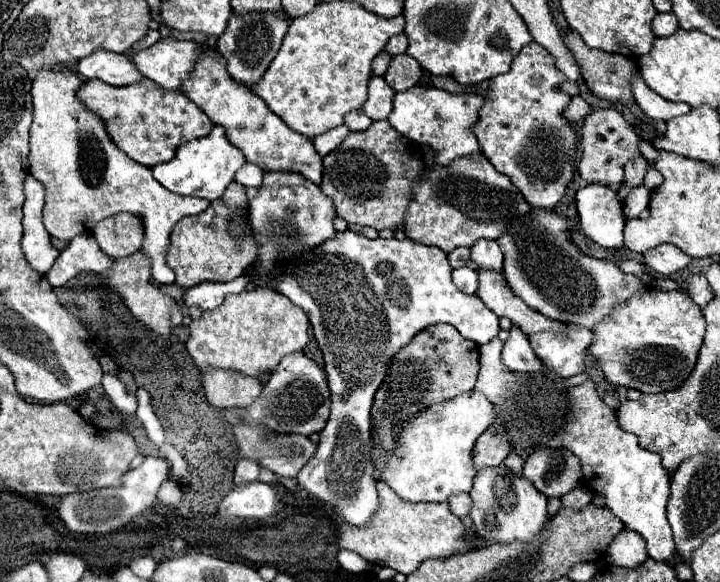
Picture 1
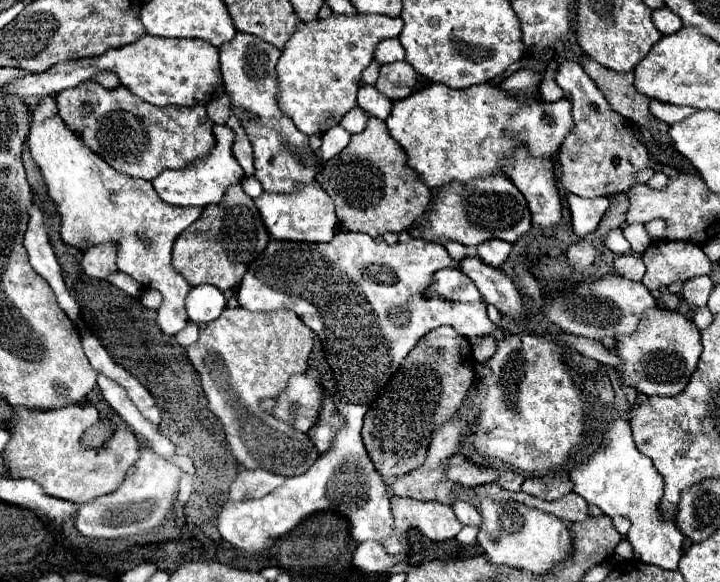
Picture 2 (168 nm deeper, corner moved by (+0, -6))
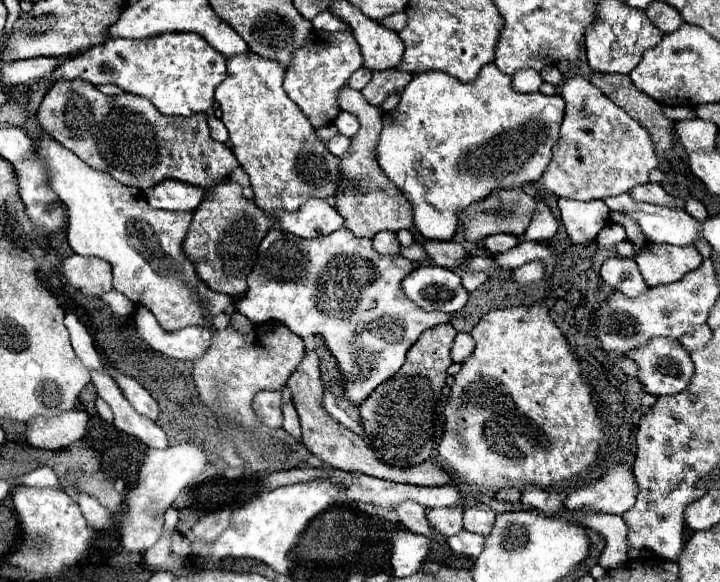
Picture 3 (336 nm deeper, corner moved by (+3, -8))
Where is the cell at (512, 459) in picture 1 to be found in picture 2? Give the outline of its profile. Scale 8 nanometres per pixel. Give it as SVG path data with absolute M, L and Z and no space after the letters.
M507 470L507 472L503 472L503 474L499 476L497 484L499 484L501 488L505 488L505 490L517 492L517 490L521 490L521 484L523 484L523 480L525 480L525 476L523 476L523 474L519 474L519 472L513 472L513 470Z

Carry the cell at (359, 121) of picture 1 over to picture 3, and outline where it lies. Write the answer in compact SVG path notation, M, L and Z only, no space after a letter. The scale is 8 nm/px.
M340 112L338 118L334 120L334 126L338 128L340 134L344 134L348 138L352 138L358 132L358 128L360 128L358 118L354 114L350 114L350 112Z

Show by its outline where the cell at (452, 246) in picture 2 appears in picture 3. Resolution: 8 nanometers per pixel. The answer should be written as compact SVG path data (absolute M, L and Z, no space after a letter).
M494 64L484 66L482 72L480 72L480 78L476 78L474 82L468 82L468 84L462 84L456 78L452 78L448 74L442 74L442 72L424 72L424 74L416 74L412 78L410 86L406 86L406 90L400 94L400 104L392 112L384 114L384 128L382 128L382 134L380 134L378 148L376 148L376 158L378 158L378 164L382 166L382 170L386 172L386 176L410 200L410 204L414 208L414 226L420 230L422 238L452 242L452 238L456 236L456 214L460 210L464 210L468 204L486 198L486 194L490 194L498 188L516 188L516 186L524 186L528 182L536 182L544 174L544 170L548 168L548 164L552 160L552 146L558 142L558 130L560 130L562 118L564 118L564 100L562 100L562 96L558 96L558 94L544 96L540 92L518 94L510 86L510 76L502 74Z

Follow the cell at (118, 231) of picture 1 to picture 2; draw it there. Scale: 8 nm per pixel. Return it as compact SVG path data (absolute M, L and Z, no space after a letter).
M99 244L99 246L85 250L85 254L81 258L81 268L91 278L107 280L107 276L117 270L115 258L117 258L117 254L115 254L113 244Z

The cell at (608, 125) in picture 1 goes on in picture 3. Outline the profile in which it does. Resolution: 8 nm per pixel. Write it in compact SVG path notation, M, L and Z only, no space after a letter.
M578 74L570 76L562 84L562 98L566 102L566 114L560 126L560 140L556 148L552 150L554 154L552 162L538 182L526 184L522 190L530 196L534 192L550 190L556 196L572 198L572 200L604 200L608 196L630 192L638 184L646 184L650 170L658 166L654 146L652 146L648 132L636 120L632 120L622 108L618 108L612 100L608 100L596 86L592 86L586 78Z

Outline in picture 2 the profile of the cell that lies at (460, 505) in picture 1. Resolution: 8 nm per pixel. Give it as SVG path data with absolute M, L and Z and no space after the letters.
M455 502L453 510L459 518L461 524L469 524L469 526L481 526L481 514L477 512L477 508L469 502Z

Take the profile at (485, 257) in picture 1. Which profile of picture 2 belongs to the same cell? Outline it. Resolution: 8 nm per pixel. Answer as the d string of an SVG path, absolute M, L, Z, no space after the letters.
M487 240L485 244L479 244L479 246L477 246L477 256L479 256L485 264L497 268L497 266L501 266L501 264L507 260L511 248L513 248L513 246L511 246L509 242L505 242L505 240Z

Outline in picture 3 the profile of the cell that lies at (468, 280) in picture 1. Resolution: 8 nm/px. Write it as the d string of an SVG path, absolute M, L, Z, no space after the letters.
M418 266L414 274L410 274L402 282L402 286L404 286L406 296L412 298L422 310L428 310L428 312L438 310L438 312L454 314L454 312L460 312L470 298L470 292L460 282L460 274L446 268L438 268L438 266Z

